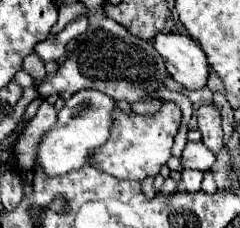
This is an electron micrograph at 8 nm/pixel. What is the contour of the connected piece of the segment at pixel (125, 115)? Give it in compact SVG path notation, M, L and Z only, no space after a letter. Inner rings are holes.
M164 100L162 108L156 114L122 112L120 108L116 108L112 112L112 118L114 120L112 120L108 142L92 150L88 164L122 180L144 180L148 176L152 178L158 176L160 168L172 156L170 150L172 150L174 136L178 134L178 128L182 122L182 110L172 100Z

